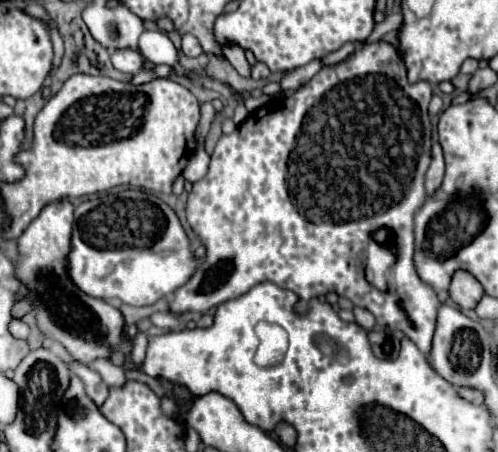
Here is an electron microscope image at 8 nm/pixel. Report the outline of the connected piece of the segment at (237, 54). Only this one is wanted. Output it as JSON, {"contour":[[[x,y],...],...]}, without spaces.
{"contour":[[[229,43],[223,47],[223,55],[225,59],[235,67],[235,71],[241,75],[241,77],[251,77],[251,67],[245,59],[245,53],[243,49],[237,45],[237,43]]]}

